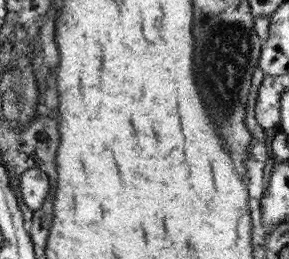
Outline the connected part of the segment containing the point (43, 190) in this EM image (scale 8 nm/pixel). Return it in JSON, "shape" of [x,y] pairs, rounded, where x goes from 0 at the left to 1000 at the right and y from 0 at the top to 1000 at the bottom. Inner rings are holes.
{"shape":[[[131,649],[76,664],[62,714],[83,788],[111,815],[138,803],[145,780],[176,757],[180,703],[166,695],[166,676]]]}

